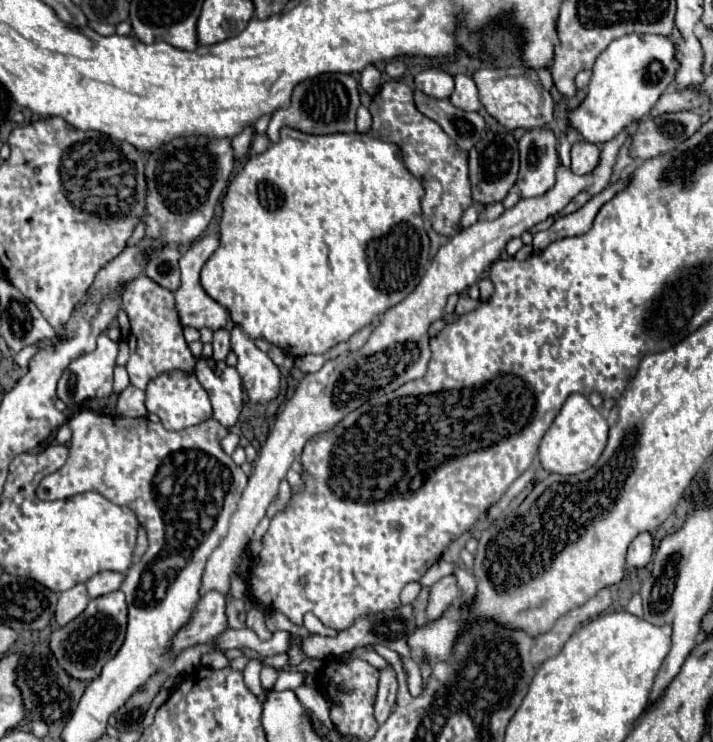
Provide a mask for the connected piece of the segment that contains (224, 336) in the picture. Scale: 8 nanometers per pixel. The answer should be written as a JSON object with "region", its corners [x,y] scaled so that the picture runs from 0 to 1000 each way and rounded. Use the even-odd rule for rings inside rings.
{"region":[[[309,442],[300,447],[300,485],[317,485],[323,474],[323,447],[317,442]]]}

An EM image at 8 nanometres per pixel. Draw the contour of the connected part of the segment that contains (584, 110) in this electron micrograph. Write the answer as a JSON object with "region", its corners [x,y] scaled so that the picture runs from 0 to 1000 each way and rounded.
{"region":[[[881,46],[861,54],[836,78],[825,129],[799,151],[799,167],[830,194],[864,186],[884,164],[898,162],[912,151],[926,127],[942,113],[951,92],[948,62],[937,49]]]}

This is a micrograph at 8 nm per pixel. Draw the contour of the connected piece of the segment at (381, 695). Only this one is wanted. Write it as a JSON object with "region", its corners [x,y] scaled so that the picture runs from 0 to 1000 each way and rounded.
{"region":[[[544,895],[533,903],[533,919],[530,919],[530,938],[525,946],[525,965],[530,976],[539,976],[547,965],[553,949],[555,949],[555,933],[558,933],[558,914],[553,900]]]}

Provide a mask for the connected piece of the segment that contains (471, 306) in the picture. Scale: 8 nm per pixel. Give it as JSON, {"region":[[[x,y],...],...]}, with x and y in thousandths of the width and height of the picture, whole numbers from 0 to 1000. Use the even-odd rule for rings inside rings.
{"region":[[[648,396],[642,410],[640,410],[640,423],[654,423],[654,420],[662,420],[668,418],[673,410],[673,404],[662,404],[656,396]]]}

